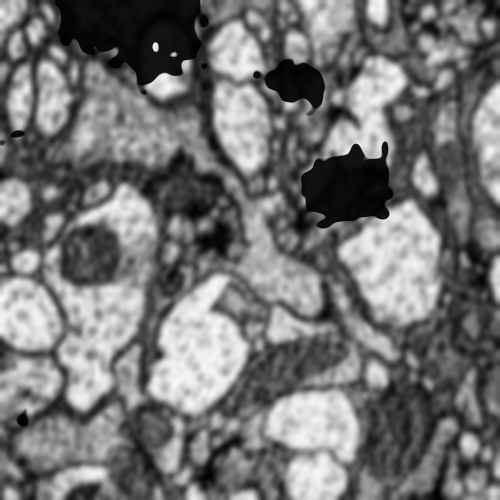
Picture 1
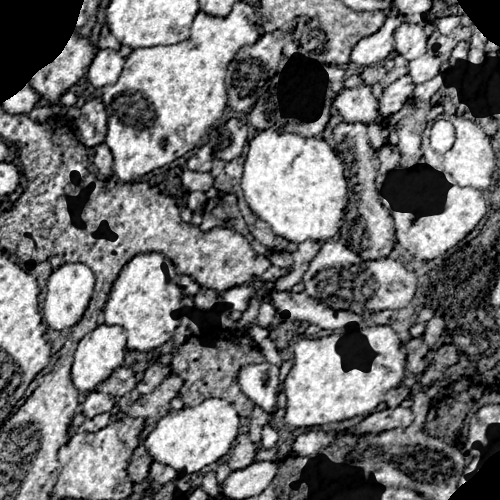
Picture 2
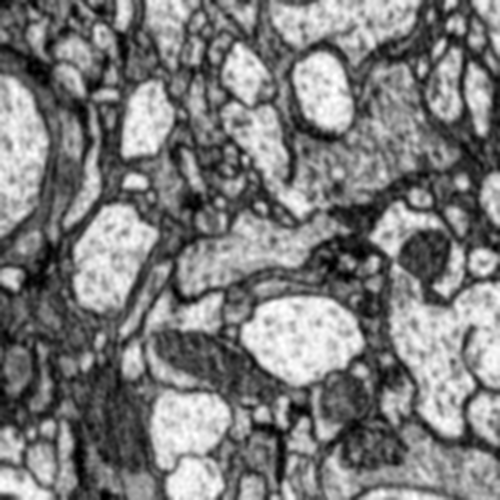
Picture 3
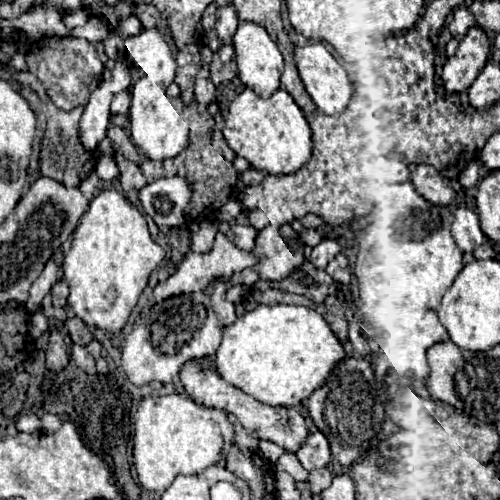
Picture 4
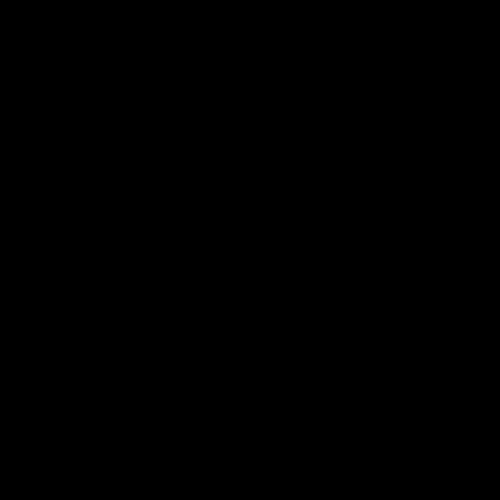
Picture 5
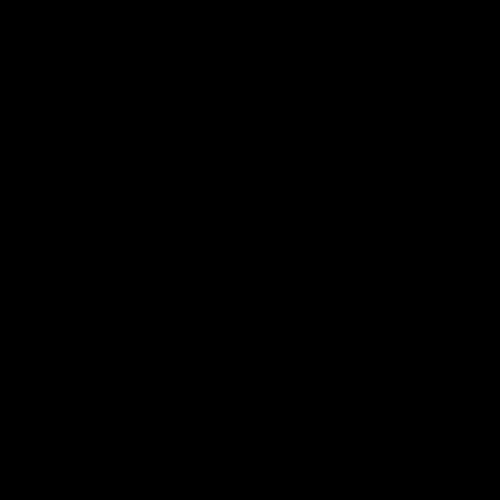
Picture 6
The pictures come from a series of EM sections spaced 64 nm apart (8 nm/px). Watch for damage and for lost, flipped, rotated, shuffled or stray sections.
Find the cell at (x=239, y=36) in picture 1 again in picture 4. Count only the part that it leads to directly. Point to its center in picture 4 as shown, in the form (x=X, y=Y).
(x=260, y=65)

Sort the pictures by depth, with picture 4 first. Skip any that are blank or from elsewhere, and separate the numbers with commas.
4, 2, 3, 1

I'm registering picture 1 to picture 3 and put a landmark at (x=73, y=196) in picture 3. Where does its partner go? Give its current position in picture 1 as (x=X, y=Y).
(x=441, y=176)

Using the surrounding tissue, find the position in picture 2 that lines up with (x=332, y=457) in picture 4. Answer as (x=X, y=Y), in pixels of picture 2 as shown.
(x=343, y=82)

